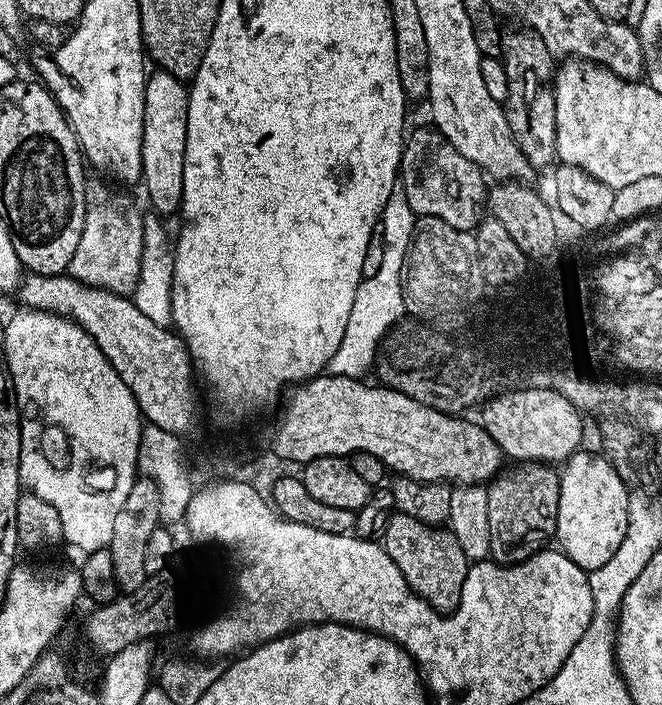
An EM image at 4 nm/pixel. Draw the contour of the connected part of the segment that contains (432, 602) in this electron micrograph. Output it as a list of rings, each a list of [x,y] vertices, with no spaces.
[[[393,514],[384,531],[382,543],[386,554],[394,558],[394,566],[402,570],[413,592],[441,614],[456,610],[462,598],[462,586],[466,582],[470,562],[462,554],[458,538],[454,538],[452,531],[444,526],[423,524],[418,522],[418,518]]]

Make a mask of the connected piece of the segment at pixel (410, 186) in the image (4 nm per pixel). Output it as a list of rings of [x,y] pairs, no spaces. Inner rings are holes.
[[[435,127],[416,128],[407,133],[404,141],[404,153],[400,156],[399,187],[406,194],[406,202],[410,202],[410,210],[417,217],[433,216],[463,232],[472,232],[480,223],[486,212],[486,176],[450,143]]]

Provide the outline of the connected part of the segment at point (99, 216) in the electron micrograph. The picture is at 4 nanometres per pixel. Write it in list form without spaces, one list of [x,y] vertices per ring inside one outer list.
[[[89,179],[84,185],[86,218],[82,222],[78,250],[74,250],[68,272],[80,284],[104,288],[107,292],[128,298],[135,293],[138,270],[142,266],[144,212],[124,193],[127,191],[100,180]]]

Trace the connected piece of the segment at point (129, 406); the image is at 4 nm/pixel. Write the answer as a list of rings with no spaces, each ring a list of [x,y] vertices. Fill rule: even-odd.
[[[37,308],[19,311],[9,318],[4,328],[2,350],[8,359],[8,375],[20,411],[21,485],[31,495],[42,498],[42,502],[58,510],[67,543],[81,548],[84,554],[99,548],[107,549],[110,538],[114,538],[114,518],[138,479],[140,407],[134,402],[134,394],[130,394],[130,386],[118,378],[118,370],[110,366],[106,354],[98,350],[96,339],[90,333],[67,316]]]

